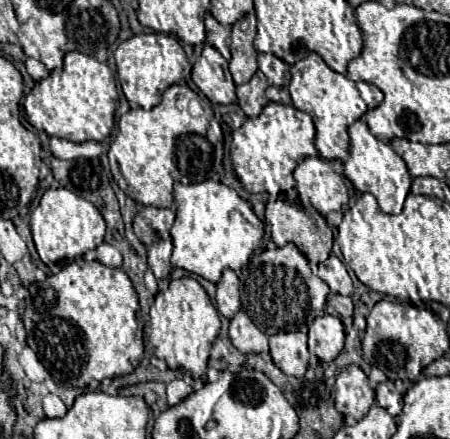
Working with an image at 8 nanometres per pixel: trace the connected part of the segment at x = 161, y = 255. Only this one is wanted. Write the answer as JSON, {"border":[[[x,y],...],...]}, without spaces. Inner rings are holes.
{"border":[[[157,240],[155,244],[151,244],[147,248],[147,260],[149,260],[149,268],[155,274],[157,280],[163,280],[169,276],[171,272],[171,240]]]}

